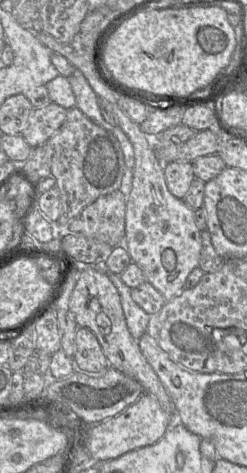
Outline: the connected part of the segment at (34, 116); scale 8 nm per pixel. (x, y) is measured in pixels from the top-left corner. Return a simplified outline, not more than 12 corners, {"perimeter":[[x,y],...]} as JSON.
{"perimeter":[[53,102],[34,108],[22,133],[32,148],[47,143],[68,110]]}

